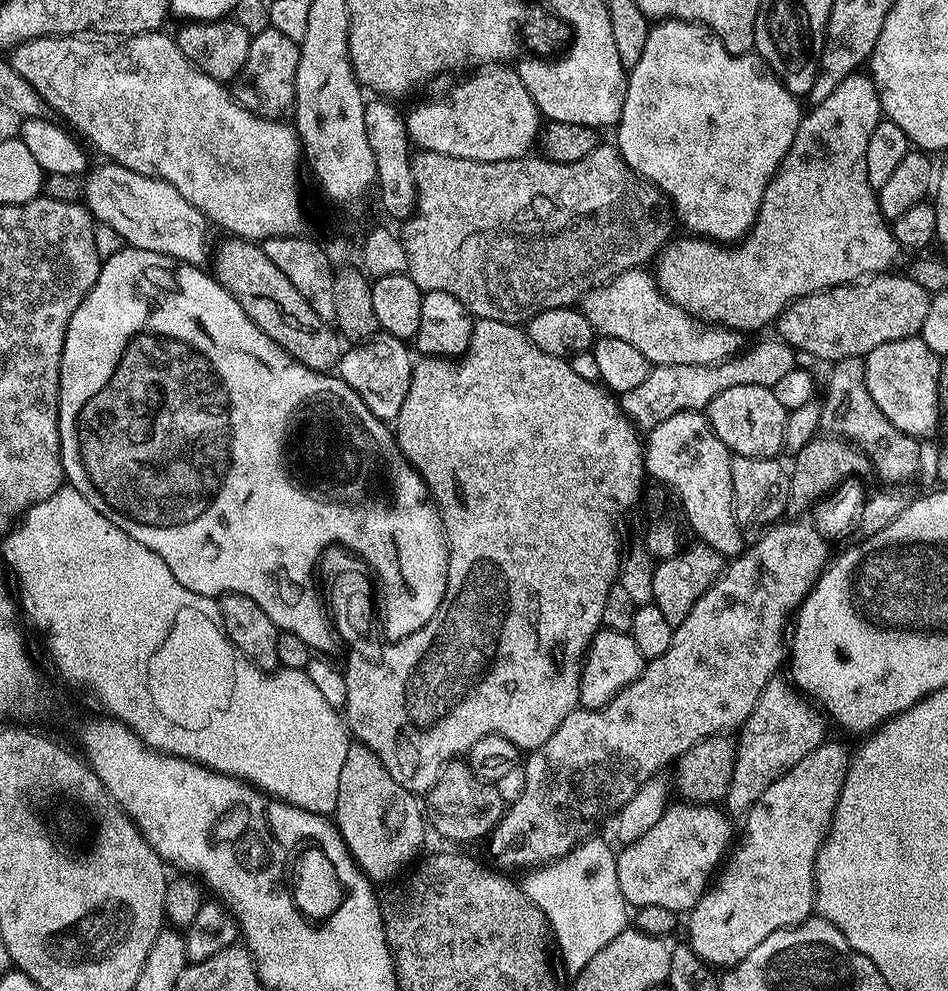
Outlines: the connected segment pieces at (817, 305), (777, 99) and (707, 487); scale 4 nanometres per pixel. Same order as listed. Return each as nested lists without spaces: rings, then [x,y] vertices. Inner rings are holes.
[[[877,274],[867,282],[843,284],[837,288],[827,288],[825,292],[815,292],[801,300],[795,300],[780,313],[775,321],[779,339],[790,345],[797,353],[805,352],[816,360],[835,362],[842,358],[869,356],[875,348],[886,342],[901,340],[907,336],[917,335],[926,322],[926,310],[930,310],[932,296],[911,275]]]
[[[664,18],[653,23],[646,34],[646,44],[642,49],[642,58],[628,72],[628,89],[626,102],[622,106],[622,118],[615,125],[615,147],[620,149],[620,156],[631,172],[635,172],[641,181],[651,187],[659,188],[668,197],[677,221],[684,223],[685,233],[696,238],[707,238],[712,242],[740,242],[747,236],[756,221],[758,210],[762,206],[762,198],[766,194],[766,186],[780,171],[780,163],[786,158],[790,146],[794,142],[794,134],[798,134],[798,126],[802,115],[801,101],[793,96],[768,63],[758,54],[734,56],[722,46],[722,42],[709,30],[707,24],[695,20],[678,20]]]
[[[679,412],[666,422],[654,426],[646,436],[644,444],[644,471],[653,481],[667,486],[673,493],[680,495],[680,504],[684,507],[684,516],[688,524],[697,532],[703,543],[709,544],[718,554],[725,558],[735,558],[746,547],[746,533],[736,520],[736,505],[732,503],[732,479],[730,478],[730,466],[733,453],[714,434],[707,415],[699,412]]]

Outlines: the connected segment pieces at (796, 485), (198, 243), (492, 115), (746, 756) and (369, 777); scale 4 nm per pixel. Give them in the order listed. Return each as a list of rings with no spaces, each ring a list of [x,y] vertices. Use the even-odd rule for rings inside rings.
[[[817,434],[813,440],[806,442],[802,450],[794,453],[793,464],[790,464],[788,478],[788,512],[804,514],[818,500],[827,496],[839,487],[844,480],[852,477],[863,477],[863,472],[873,471],[872,460],[868,453],[857,443],[837,434]]]
[[[104,162],[101,168],[93,167],[91,171],[87,173],[84,180],[84,194],[82,197],[83,203],[86,205],[92,216],[95,217],[99,223],[106,226],[114,226],[114,230],[118,230],[118,234],[122,234],[125,245],[141,248],[142,250],[150,250],[154,254],[162,254],[163,256],[173,256],[175,260],[181,260],[184,264],[194,264],[197,266],[207,265],[209,263],[210,254],[208,258],[208,228],[210,229],[210,221],[204,213],[197,210],[190,202],[186,200],[178,192],[174,185],[166,180],[157,179],[155,176],[143,176],[141,173],[135,173],[134,170],[128,170],[122,165],[113,164],[111,162]]]
[[[488,62],[460,80],[445,96],[420,104],[406,116],[407,137],[420,152],[446,154],[470,162],[502,162],[529,155],[542,120],[530,90],[522,86],[515,67]]]
[[[773,678],[765,686],[754,710],[738,729],[740,740],[736,744],[734,774],[726,797],[729,813],[747,813],[752,803],[770,785],[778,782],[778,778],[785,776],[791,768],[798,766],[798,762],[802,762],[806,754],[825,743],[825,717],[819,711],[814,712],[813,705],[802,699],[787,679],[780,679]]]
[[[354,742],[349,745],[338,782],[334,823],[340,837],[347,844],[348,852],[373,883],[386,882],[401,871],[402,874],[413,863],[412,858],[421,848],[424,842],[424,828],[426,832],[426,818],[421,803],[419,806],[417,800],[419,799],[415,793],[406,790],[401,783],[390,777],[390,772],[386,770],[378,756],[365,744]]]

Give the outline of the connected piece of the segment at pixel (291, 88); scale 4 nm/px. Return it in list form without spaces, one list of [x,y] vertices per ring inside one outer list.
[[[271,26],[252,37],[250,50],[246,54],[246,62],[242,70],[231,81],[232,99],[256,116],[265,118],[283,117],[283,112],[293,107],[295,98],[295,78],[298,74],[300,45],[295,40],[286,38],[286,34],[278,34]]]

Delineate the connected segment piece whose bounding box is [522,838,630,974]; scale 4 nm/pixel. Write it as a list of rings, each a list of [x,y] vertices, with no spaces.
[[[600,839],[585,840],[563,860],[547,864],[522,880],[524,893],[548,919],[551,939],[560,947],[560,956],[572,974],[581,972],[606,942],[614,942],[630,924],[630,906],[618,886],[616,852],[611,843]]]

